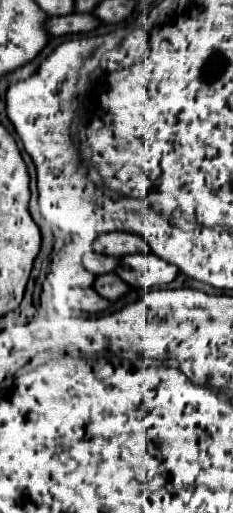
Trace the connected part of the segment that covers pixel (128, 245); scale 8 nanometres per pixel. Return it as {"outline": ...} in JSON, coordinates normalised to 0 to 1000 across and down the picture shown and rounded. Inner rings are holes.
{"outline":[[[451,454],[425,458],[399,474],[399,485],[442,497],[485,501],[536,501],[571,493],[648,493],[648,481],[631,470],[605,466],[605,458],[579,454]]]}

